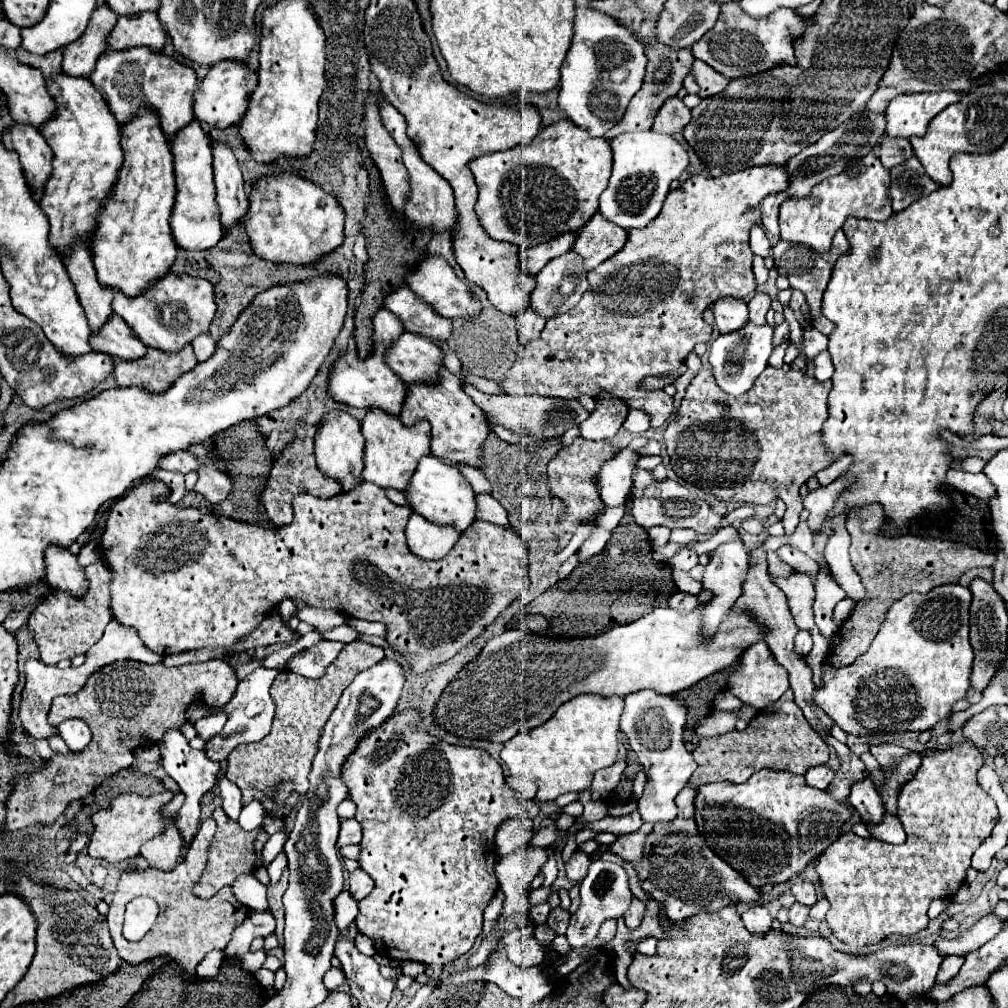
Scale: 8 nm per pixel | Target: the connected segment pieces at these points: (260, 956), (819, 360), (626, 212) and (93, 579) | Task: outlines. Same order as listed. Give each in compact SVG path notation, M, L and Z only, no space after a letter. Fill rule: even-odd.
M257 951L257 953L247 953L247 955L241 955L241 967L249 973L255 973L257 969L260 969L265 961L265 953L263 951ZM247 963L247 967L245 967Z
M821 351L819 355L815 355L811 363L815 367L815 379L817 381L829 381L833 377L835 367L833 367L833 361L831 361L829 351Z
M653 129L645 133L623 133L611 141L611 149L613 173L609 187L601 195L599 213L625 229L643 229L659 215L671 181L679 179L685 171L689 163L687 151L671 135L661 135Z
M105 559L85 567L89 577L89 593L83 601L75 597L67 597L67 593L51 593L29 617L27 627L35 633L35 641L41 651L41 661L45 665L57 665L61 659L73 659L75 655L87 653L103 635L103 629L111 621L111 589L109 583L113 573Z

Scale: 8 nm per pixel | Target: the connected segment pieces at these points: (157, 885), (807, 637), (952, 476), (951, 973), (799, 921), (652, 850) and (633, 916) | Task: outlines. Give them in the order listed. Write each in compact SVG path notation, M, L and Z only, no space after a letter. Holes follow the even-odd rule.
M205 819L191 849L187 851L185 861L181 861L178 866L168 873L157 871L157 869L147 869L143 873L127 873L121 877L119 881L119 889L113 897L113 903L109 907L109 915L107 915L107 925L111 931L111 937L115 941L115 947L121 955L123 961L137 965L155 957L171 957L189 979L193 979L195 967L203 961L203 957L213 951L213 949L225 949L227 943L231 941L231 933L235 929L235 925L231 923L239 923L243 921L243 917L249 913L249 909L239 903L233 893L231 887L223 887L219 889L217 895L213 895L211 899L201 899L193 895L193 885L201 879L203 869L205 869L205 861L207 861L207 847L213 839L217 831L217 823L211 819ZM137 895L149 895L153 897L159 906L159 914L157 923L153 925L153 929L143 937L143 941L139 943L129 943L123 935L121 935L121 927L123 927L123 901L131 901Z
M799 631L795 635L793 643L795 643L795 647L793 647L795 655L801 655L801 657L807 657L811 653L811 649L813 649L813 641L809 631Z
M949 469L947 473L947 483L957 487L959 491L973 495L977 499L991 499L995 497L995 485L991 485L991 481L987 481L987 477L983 473L967 473L961 469Z
M961 957L943 959L943 963L939 967L939 973L937 973L937 983L949 983L951 979L955 979L959 969L961 969L961 965L963 965L963 961L965 959L961 959Z
M799 903L791 905L791 909L789 909L789 923L791 923L791 925L801 927L807 917L809 917L809 909L807 909L807 907L803 907L803 905L799 905Z
M685 787L677 795L677 819L669 823L655 823L645 843L649 857L631 863L643 891L647 891L657 903L665 905L667 917L671 917L673 923L681 923L683 919L687 921L701 911L719 911L727 905L755 905L761 901L761 889L749 885L743 875L735 873L735 869L719 859L699 835L693 819L695 793L695 789Z
M635 897L635 901L631 903L631 907L625 913L625 925L629 929L637 929L641 925L641 921L643 921L643 915L645 915L645 905Z

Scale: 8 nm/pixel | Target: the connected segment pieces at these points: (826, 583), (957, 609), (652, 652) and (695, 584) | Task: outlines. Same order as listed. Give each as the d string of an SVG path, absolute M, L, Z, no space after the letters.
M819 569L815 591L817 597L813 603L814 620L821 634L831 643L831 635L837 632L837 625L833 621L833 608L847 595L841 587L837 587L837 583L833 583L825 569Z
M939 585L935 589L931 589L927 595L921 593L911 593L903 599L899 599L897 603L893 603L879 627L877 637L873 639L871 647L859 657L857 663L843 667L843 669L825 669L827 667L827 659L823 663L823 689L815 689L815 703L819 707L823 707L823 711L845 731L845 733L853 733L853 735L873 735L873 733L903 733L903 731L927 731L931 727L935 727L941 719L949 717L951 713L951 705L959 699L967 697L969 691L969 671L973 665L973 649L969 643L969 605L971 605L971 591L963 585Z
M699 605L691 613L681 613L671 607L655 609L653 613L627 623L617 625L611 631L593 637L577 639L547 639L541 635L527 633L523 627L507 629L503 635L497 635L487 641L481 653L471 659L457 675L449 681L435 705L435 723L441 727L459 727L465 739L485 739L491 743L505 743L519 731L529 731L543 725L563 703L569 699L595 693L601 697L625 697L641 689L655 689L663 695L675 695L681 689L687 689L701 681L707 675L713 675L719 669L731 667L739 659L741 649L751 645L751 641L763 639L763 627L747 613L735 613L733 609L721 621L719 631L711 641L701 639L701 617L705 605Z
M673 571L673 579L675 579L675 585L685 591L685 593L691 593L691 595L699 595L703 585L699 581L695 581L687 571Z

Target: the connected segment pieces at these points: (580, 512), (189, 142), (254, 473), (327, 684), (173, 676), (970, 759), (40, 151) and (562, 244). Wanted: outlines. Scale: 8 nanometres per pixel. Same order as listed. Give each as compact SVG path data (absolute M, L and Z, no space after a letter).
M575 437L575 441L567 447L561 447L559 453L547 465L549 493L565 503L565 515L557 519L559 529L567 533L575 533L579 525L595 523L597 515L603 511L603 499L597 489L597 473L601 465L613 459L621 449L607 441L587 441L583 437Z
M199 121L189 123L171 139L171 153L173 153L175 181L177 181L177 197L171 213L173 239L181 249L191 249L191 251L211 249L223 237L223 229L219 223L219 209L215 203L211 141L201 131Z
M243 421L239 425L233 425L231 429L225 429L223 433L219 433L219 437L213 437L209 441L209 445L215 449L215 453L219 453L219 457L223 457L223 461L227 461L227 475L233 483L231 497L227 497L225 503L215 505L215 513L235 519L235 521L245 521L245 523L257 525L257 527L275 527L269 521L263 505L259 503L259 493L263 491L263 487L267 483L267 475L273 465L273 457L267 451L265 439L261 437L255 421Z
M351 641L327 669L321 679L307 679L293 671L281 671L271 685L271 699L275 703L275 719L271 733L257 743L239 745L227 757L225 777L231 779L243 795L243 805L251 801L259 801L267 815L277 819L285 819L291 813L291 807L285 799L291 793L303 795L307 785L307 773L311 769L311 757L317 749L317 739L321 733L321 725L335 709L335 701L339 701L339 693L355 679L357 673L377 665L383 659L383 649L363 643Z
M119 661L99 669L87 679L87 685L75 697L59 697L53 701L49 719L61 723L65 719L83 719L93 739L83 753L61 755L57 753L41 771L29 777L17 775L15 789L7 801L7 823L9 831L23 829L29 825L51 825L71 801L83 799L93 793L107 777L119 769L127 769L133 759L131 751L143 745L155 745L163 739L167 729L181 729L185 719L187 703L193 701L195 691L205 693L209 709L225 707L237 689L237 675L225 661L191 663L181 667L143 665L137 661Z
M969 739L949 749L935 749L933 755L923 755L917 775L901 789L899 795L899 819L907 833L907 841L903 845L883 845L877 839L851 837L851 833L843 833L815 861L823 895L831 903L825 921L839 941L863 947L879 943L893 933L915 935L929 923L929 903L953 897L959 891L965 883L967 869L971 867L973 851L991 835L997 823L997 805L977 781L977 771L983 763L985 755L971 745Z
M15 123L15 129L11 129L9 137L11 137L11 149L21 159L21 169L27 187L31 189L33 199L39 201L43 195L43 187L51 177L51 169L53 169L51 147L45 145L43 135L35 127L25 127Z
M565 233L563 237L555 237L555 241L521 251L521 271L527 273L527 277L535 277L553 257L559 257L569 251L573 241L575 233Z

